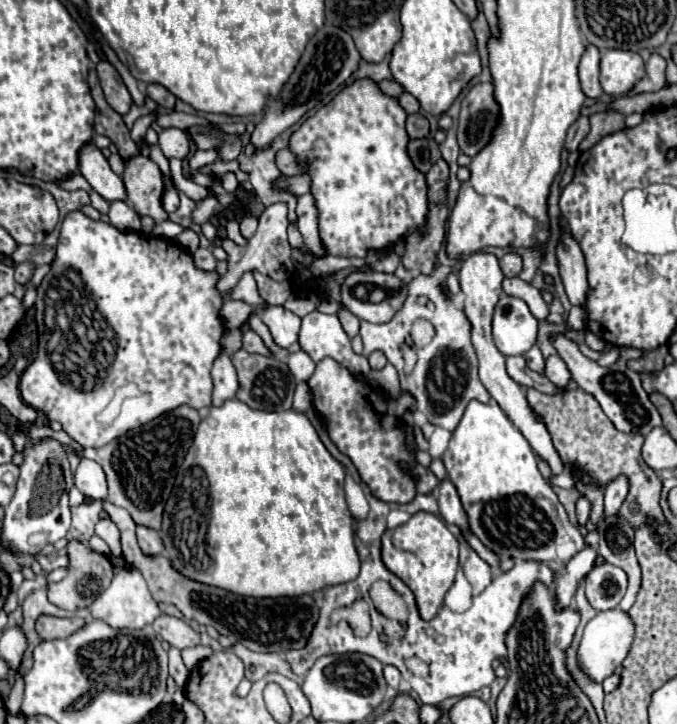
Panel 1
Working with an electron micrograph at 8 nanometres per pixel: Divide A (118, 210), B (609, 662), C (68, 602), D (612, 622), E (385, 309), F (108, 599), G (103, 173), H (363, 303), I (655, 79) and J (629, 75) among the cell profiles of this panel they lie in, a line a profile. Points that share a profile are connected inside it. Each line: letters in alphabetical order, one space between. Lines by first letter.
A
B D
C
E H
F
G
I
J

